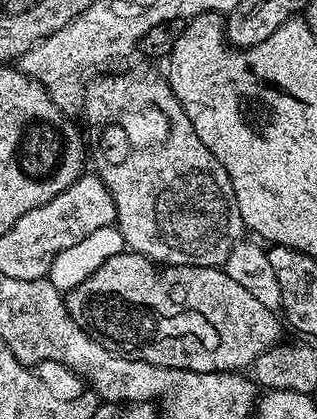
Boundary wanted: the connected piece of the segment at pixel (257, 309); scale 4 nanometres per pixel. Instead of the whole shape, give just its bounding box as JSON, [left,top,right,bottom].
[64,252,283,374]

